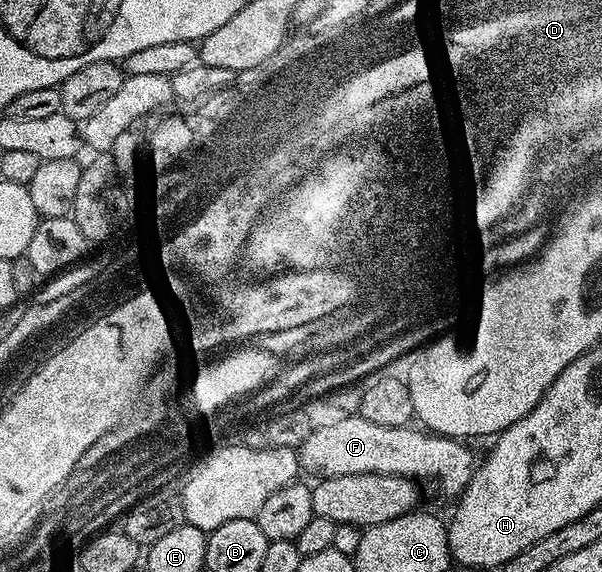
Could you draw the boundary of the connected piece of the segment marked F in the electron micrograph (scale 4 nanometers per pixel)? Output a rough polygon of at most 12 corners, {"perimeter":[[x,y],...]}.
{"perimeter":[[352,414],[297,451],[315,478],[376,472],[458,498],[477,467],[462,439]]}

